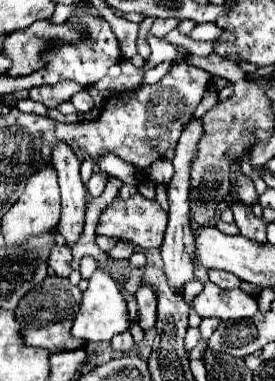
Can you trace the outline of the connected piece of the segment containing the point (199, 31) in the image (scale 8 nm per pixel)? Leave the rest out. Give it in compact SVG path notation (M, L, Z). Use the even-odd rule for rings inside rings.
M205 22L205 24L197 24L189 36L193 40L217 40L223 34L225 34L225 28L219 28L215 22Z

